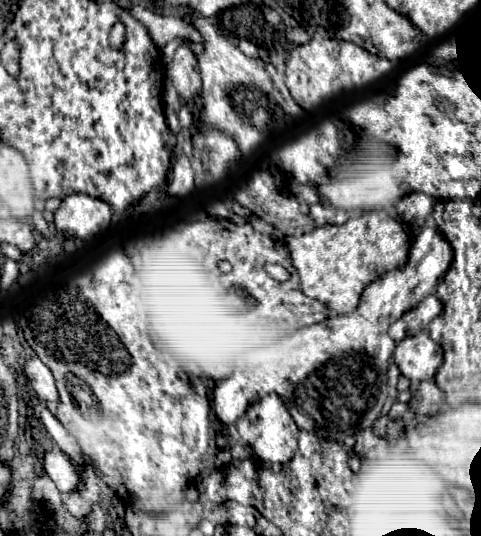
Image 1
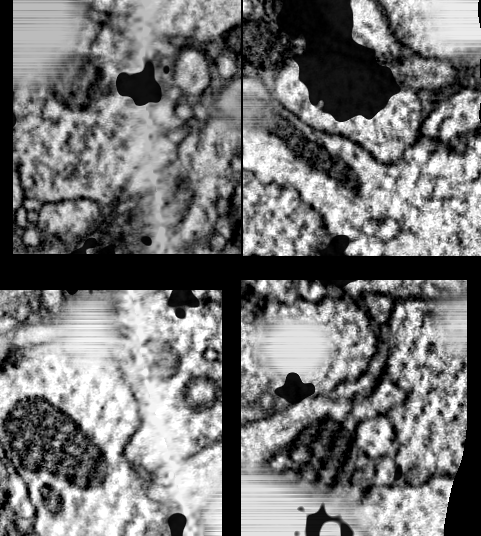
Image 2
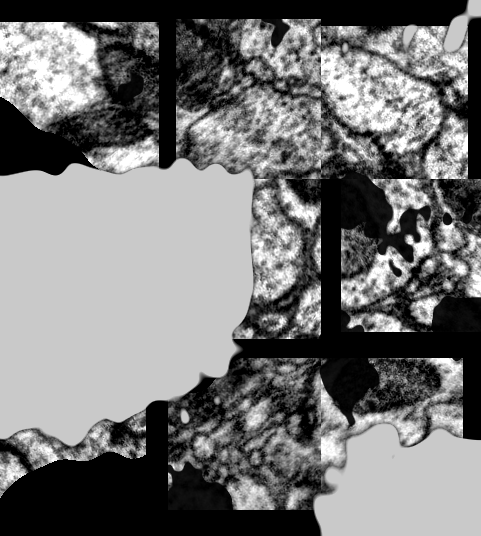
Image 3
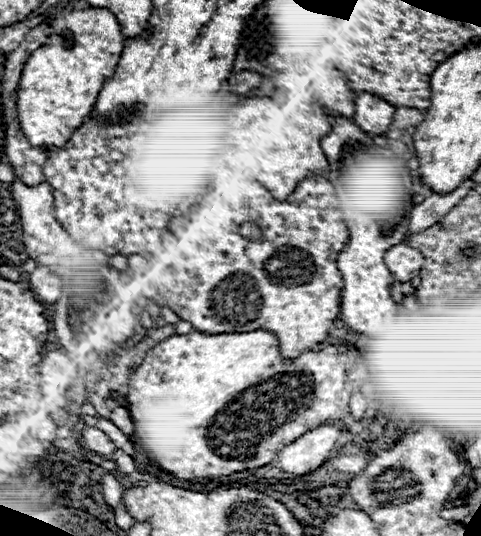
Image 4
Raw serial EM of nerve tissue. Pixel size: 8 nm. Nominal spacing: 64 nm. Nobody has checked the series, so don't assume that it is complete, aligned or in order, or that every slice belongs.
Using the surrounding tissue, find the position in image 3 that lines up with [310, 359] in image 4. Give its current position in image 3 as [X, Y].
[443, 391]

